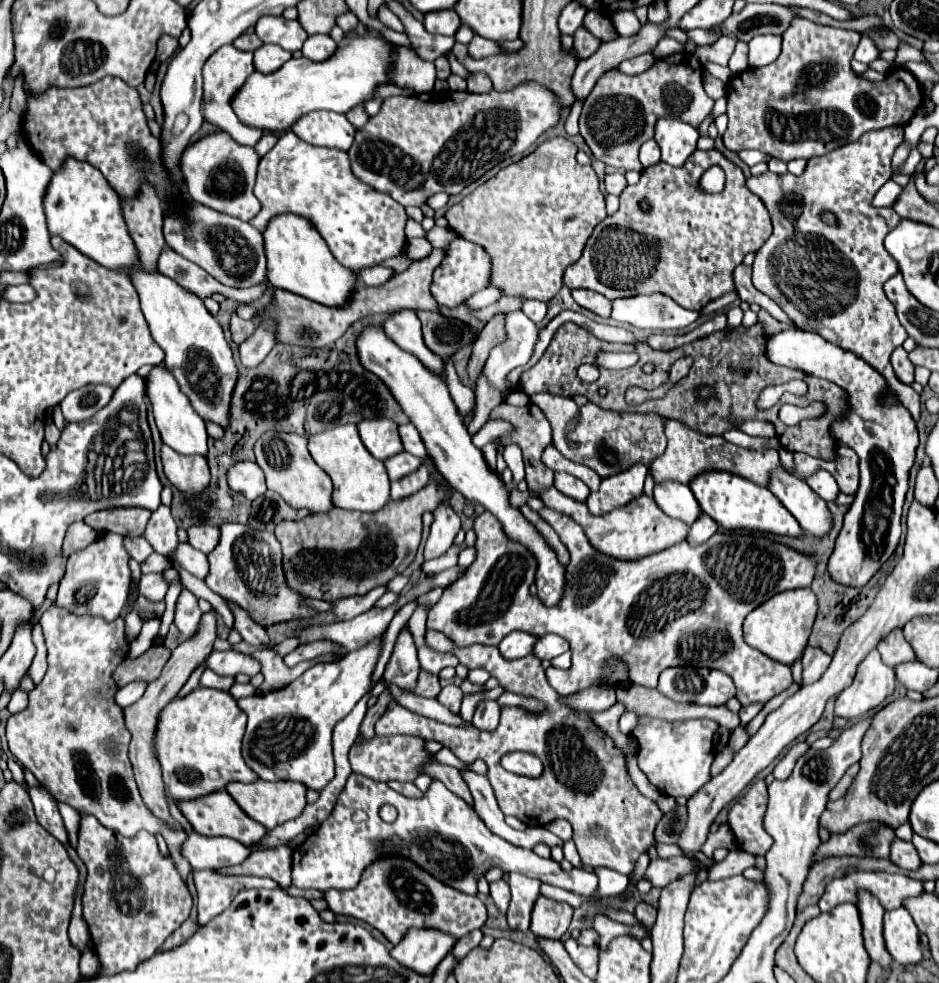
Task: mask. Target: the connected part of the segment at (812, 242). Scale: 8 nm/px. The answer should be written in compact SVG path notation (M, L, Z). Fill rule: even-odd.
M902 126L872 130L872 132L862 134L862 138L852 144L840 146L818 158L810 158L804 174L800 176L794 176L794 174L778 176L778 174L766 172L762 176L746 178L746 186L752 194L756 194L764 202L774 226L772 236L756 252L756 258L752 264L754 288L770 296L776 304L780 304L798 328L818 332L824 340L840 346L842 350L854 352L858 358L868 362L872 368L876 368L886 380L888 394L894 394L898 402L910 412L914 422L918 422L920 396L894 376L894 370L890 364L890 354L894 352L894 348L902 346L908 334L898 322L896 310L892 302L888 302L882 288L884 282L892 278L892 274L896 274L898 270L898 262L884 248L884 236L896 226L896 222L900 222L900 216L892 208L874 208L870 204L878 188L890 180L892 156L894 156L894 150L902 144L902 140L904 140ZM822 212L832 212L838 224L836 226L826 224L820 218Z

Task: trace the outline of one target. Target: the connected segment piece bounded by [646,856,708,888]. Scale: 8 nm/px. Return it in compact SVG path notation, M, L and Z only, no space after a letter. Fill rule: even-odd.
M678 856L678 858L668 858L668 860L652 860L648 870L646 870L646 878L652 882L652 886L656 888L664 888L670 882L682 878L684 874L694 872L696 868L700 870L708 870L708 866L700 860L692 860L688 856Z

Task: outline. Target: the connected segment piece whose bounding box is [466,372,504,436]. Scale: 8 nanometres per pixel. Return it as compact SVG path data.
M482 372L480 380L478 380L478 386L476 386L476 412L472 416L472 422L468 422L468 426L466 426L472 436L484 426L484 422L488 420L490 410L496 408L498 404L502 404L502 400L504 400L504 394L498 388L490 386L488 378Z

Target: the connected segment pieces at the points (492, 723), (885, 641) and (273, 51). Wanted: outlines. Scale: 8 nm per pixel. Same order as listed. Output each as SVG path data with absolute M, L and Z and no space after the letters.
M482 700L476 706L472 724L478 730L496 730L498 718L500 718L500 706L498 706L498 702L496 700Z
M894 628L890 634L886 634L880 642L878 642L878 652L884 660L884 664L888 666L898 666L902 662L910 662L916 660L916 656L912 654L912 646L908 646L902 628Z
M262 44L254 50L254 68L262 74L276 72L284 62L292 58L290 52L284 52L280 46L274 44Z

